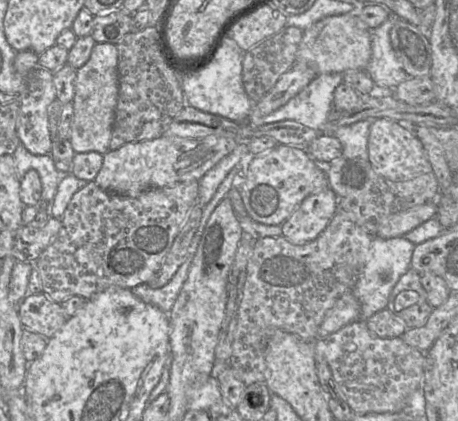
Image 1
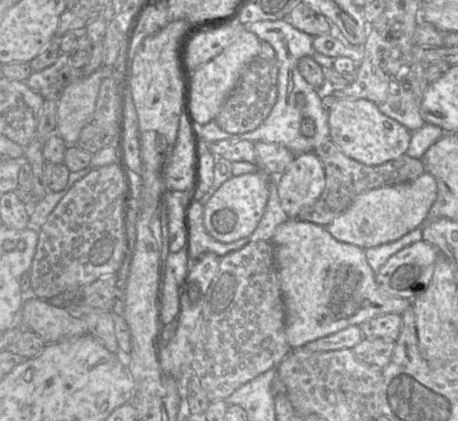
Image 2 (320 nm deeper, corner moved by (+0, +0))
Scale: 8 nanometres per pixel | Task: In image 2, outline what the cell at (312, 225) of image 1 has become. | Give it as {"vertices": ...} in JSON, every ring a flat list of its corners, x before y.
{"vertices":[[314,152,296,155,282,175,271,174,270,177,277,185,282,209,288,218,295,219,304,207,311,205,319,198,326,184,324,166]]}

